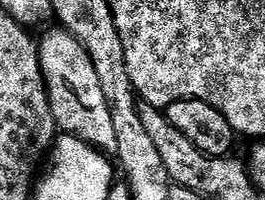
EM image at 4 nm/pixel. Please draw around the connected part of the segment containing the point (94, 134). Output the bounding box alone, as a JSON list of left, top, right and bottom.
[38,31,117,153]

